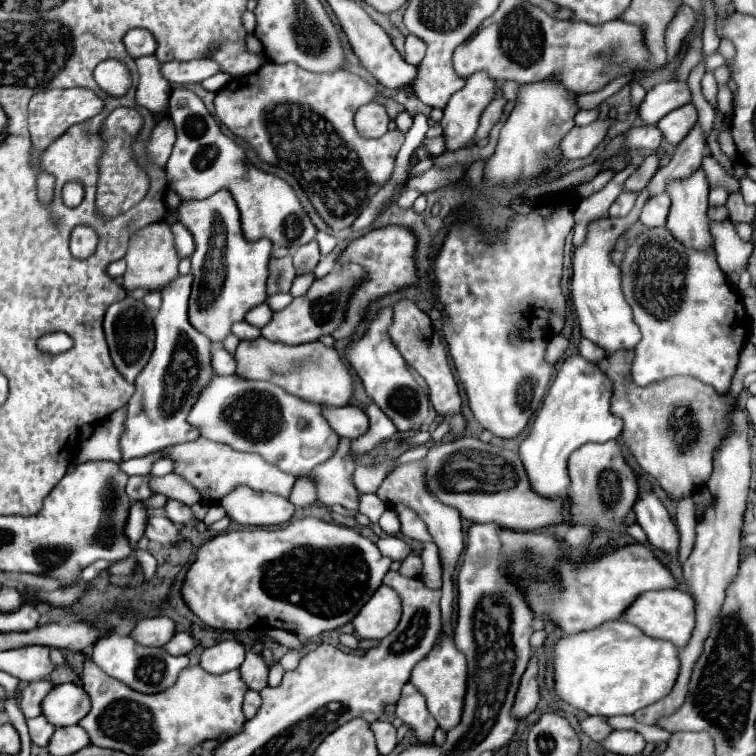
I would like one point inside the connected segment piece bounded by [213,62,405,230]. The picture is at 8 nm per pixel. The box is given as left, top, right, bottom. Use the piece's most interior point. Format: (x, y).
(303, 122)

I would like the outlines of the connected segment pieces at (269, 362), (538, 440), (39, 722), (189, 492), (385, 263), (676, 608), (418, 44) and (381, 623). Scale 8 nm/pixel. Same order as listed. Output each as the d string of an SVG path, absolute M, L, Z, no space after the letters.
M259 336L255 340L241 340L233 356L237 362L237 376L245 376L247 380L273 382L301 400L315 404L323 402L329 406L345 406L353 396L353 374L349 366L333 348L327 348L321 342L287 346Z
M579 354L565 358L527 438L519 446L519 458L525 466L533 492L543 498L567 500L567 458L571 456L571 452L587 442L607 442L615 440L621 434L621 418L609 412L611 394L611 384L609 380L605 380L605 374L597 368L597 364L587 362Z
M43 714L27 720L27 726L29 726L29 734L31 734L33 744L37 744L37 746L47 746L47 742L51 740L51 736L55 732L55 726Z
M167 474L163 478L149 476L147 484L155 494L163 494L171 500L181 500L187 506L199 502L199 498L201 498L201 496L197 496L197 490L191 484L187 484L185 480L181 480L181 476L177 476L177 474Z
M385 226L385 228L377 228L377 230L369 230L367 234L363 234L361 238L351 240L345 250L339 256L341 264L359 264L363 268L363 280L361 286L357 286L353 290L353 294L347 300L347 310L345 310L345 320L343 324L339 324L337 332L331 332L331 336L335 340L341 338L349 338L355 330L355 326L359 324L367 304L387 292L399 290L399 288L407 288L411 284L417 282L417 274L415 274L415 246L417 246L417 238L413 236L411 230L403 228L403 226Z
M677 588L645 592L641 598L637 598L627 608L623 620L627 620L629 624L635 624L637 628L641 628L651 638L669 640L677 648L683 648L683 646L687 646L687 642L693 634L693 628L695 628L695 600L691 594L677 590Z
M407 36L407 40L405 40L405 60L409 64L417 66L423 60L423 56L425 56L425 42L417 36Z
M381 584L371 600L359 610L353 618L353 626L359 638L375 638L381 640L389 632L393 632L401 618L401 598L399 594Z

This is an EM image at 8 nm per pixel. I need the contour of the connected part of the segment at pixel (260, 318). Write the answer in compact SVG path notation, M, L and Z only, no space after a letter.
M263 302L263 304L251 308L251 310L245 314L245 322L253 324L253 326L257 326L257 328L263 328L263 326L269 322L269 316L273 316L273 312L271 312L271 308Z

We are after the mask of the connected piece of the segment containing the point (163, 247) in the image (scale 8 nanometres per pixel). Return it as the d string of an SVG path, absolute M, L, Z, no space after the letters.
M157 222L135 232L129 240L129 252L125 260L127 260L127 272L123 276L123 286L127 290L133 288L147 288L151 292L163 290L169 284L169 280L177 276L179 266L179 258L173 244L173 232L169 230L169 226L165 222Z

